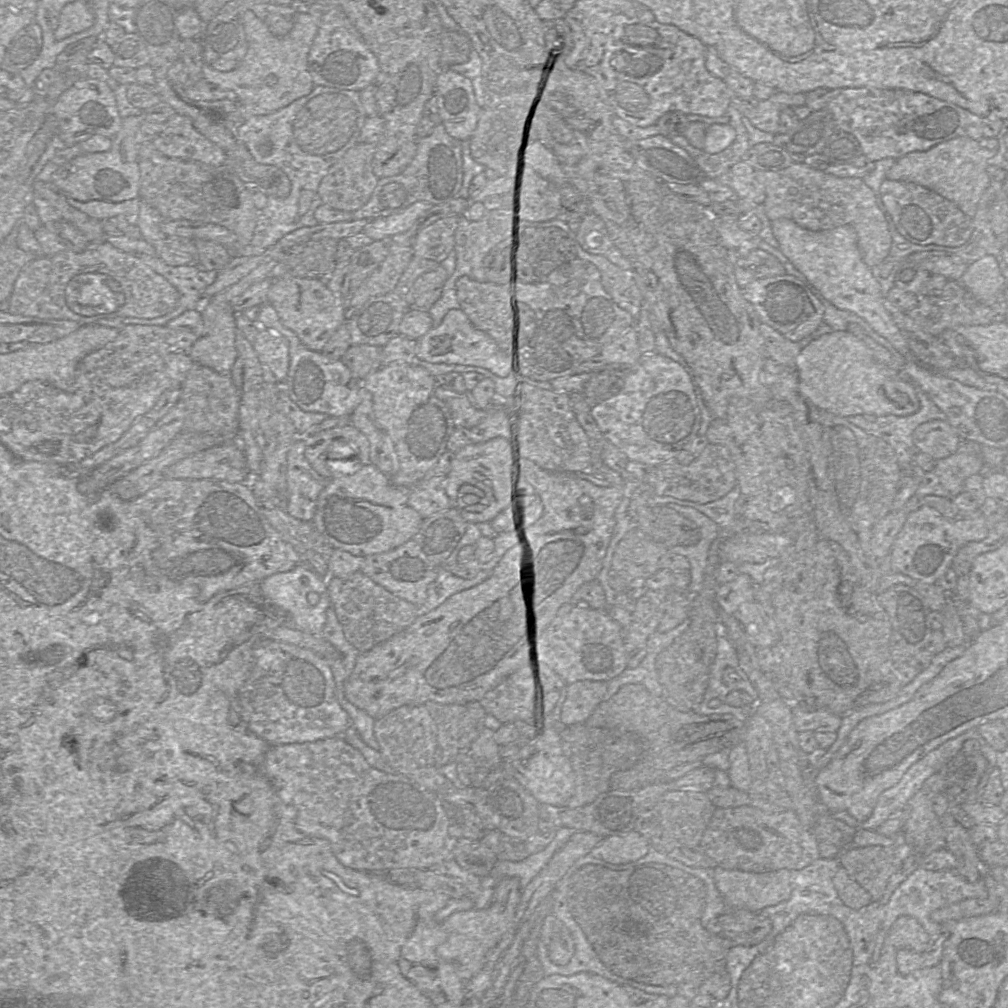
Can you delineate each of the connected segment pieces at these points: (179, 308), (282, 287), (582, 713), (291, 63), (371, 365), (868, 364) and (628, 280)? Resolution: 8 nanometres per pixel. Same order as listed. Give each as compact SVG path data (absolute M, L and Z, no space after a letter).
M141 255L140 258L152 270L162 275L179 292L179 300L174 309L156 319L137 318L122 319L112 318L107 320L127 321L130 325L135 324L156 324L166 325L170 320L178 317L187 310L200 309L204 304L203 292L207 286L212 284L218 271L205 271L197 265L171 266L158 256Z
M284 276L273 280L268 291L271 304L285 327L292 330L310 350L320 352L332 334L345 323L347 298L332 292L319 278Z
M579 680L567 684L561 723L566 726L584 723L605 700L607 689L608 681Z
M250 10L244 12L242 24L248 50L238 67L222 72L204 63L202 74L208 82L236 93L244 121L252 116L272 114L312 91L315 85L308 70L308 55L318 26L309 13L297 12L291 31L284 36L275 36Z
M367 344L351 345L340 360L349 368L356 379L361 380L382 366L381 353L382 347Z
M832 331L812 340L795 361L800 395L817 409L840 417L871 414L875 416L907 416L919 410L920 404L914 384L899 371L878 362L857 337L847 331Z
M579 243L577 254L579 259L591 262L600 270L604 289L617 305L629 312L637 322L644 303L637 273L620 268L606 256L583 252Z

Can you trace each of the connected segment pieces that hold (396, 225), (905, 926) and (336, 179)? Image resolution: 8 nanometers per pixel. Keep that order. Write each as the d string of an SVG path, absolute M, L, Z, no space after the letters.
M416 201L399 213L370 219L362 232L373 240L393 237L408 230L432 205L435 204L426 201Z
M900 916L889 930L889 942L897 950L907 949L918 953L927 950L929 935L911 916Z
M357 143L330 167L318 187L318 194L324 205L352 213L369 200L379 179L372 169L375 146L376 144Z

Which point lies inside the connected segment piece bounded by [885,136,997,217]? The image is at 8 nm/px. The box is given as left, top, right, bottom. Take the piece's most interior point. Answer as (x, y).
(956, 169)

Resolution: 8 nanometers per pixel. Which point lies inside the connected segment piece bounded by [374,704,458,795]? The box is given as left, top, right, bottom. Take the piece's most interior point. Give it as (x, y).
(407, 736)

